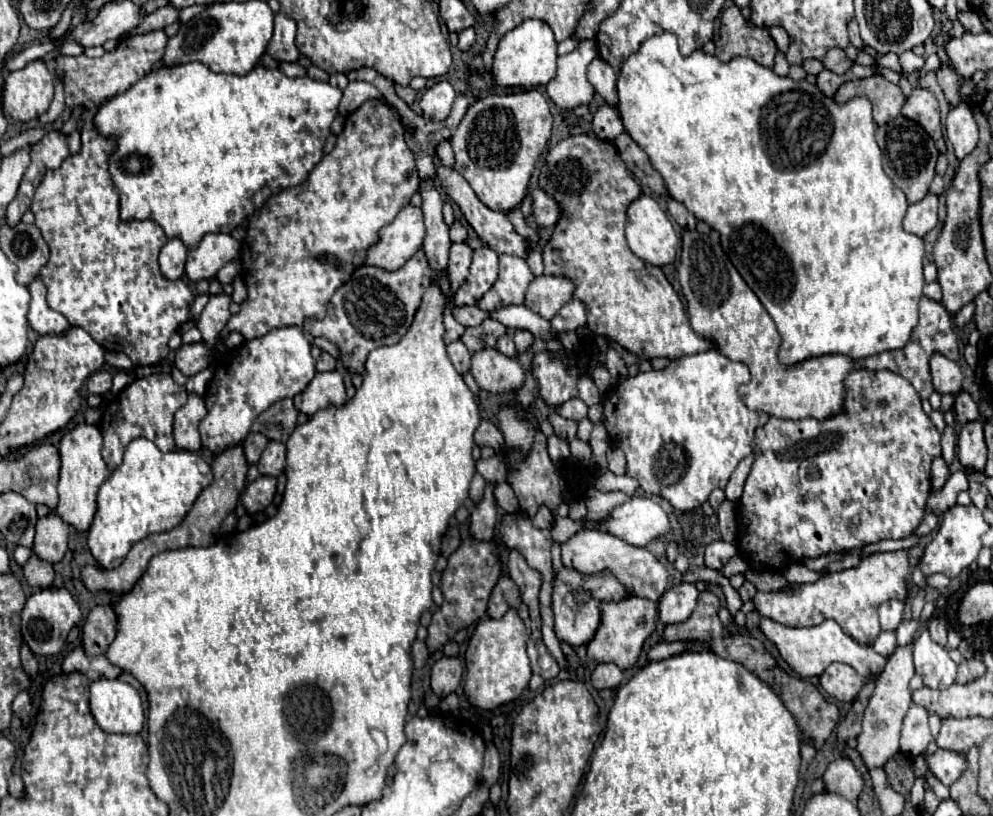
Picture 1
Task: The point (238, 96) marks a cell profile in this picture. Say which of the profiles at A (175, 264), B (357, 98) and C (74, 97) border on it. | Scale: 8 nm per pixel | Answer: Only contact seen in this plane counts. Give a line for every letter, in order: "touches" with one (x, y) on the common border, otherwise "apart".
A: touches (180, 240)
B: touches (339, 102)
C: touches (124, 91)

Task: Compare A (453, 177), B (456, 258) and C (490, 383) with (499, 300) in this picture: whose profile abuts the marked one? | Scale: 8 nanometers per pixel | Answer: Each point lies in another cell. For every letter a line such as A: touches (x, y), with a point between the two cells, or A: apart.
A: touches (513, 255)
B: apart
C: apart

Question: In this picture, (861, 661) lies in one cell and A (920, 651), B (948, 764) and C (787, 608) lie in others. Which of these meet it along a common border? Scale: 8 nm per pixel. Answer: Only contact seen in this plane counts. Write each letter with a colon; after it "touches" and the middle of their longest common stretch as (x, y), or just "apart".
A: apart
B: apart
C: touches (819, 624)

